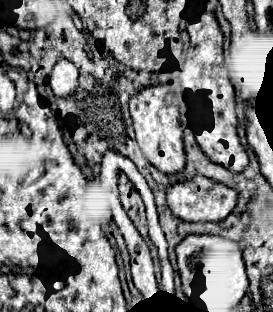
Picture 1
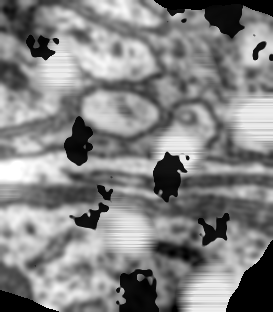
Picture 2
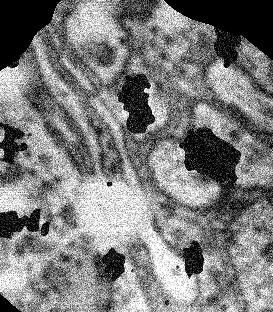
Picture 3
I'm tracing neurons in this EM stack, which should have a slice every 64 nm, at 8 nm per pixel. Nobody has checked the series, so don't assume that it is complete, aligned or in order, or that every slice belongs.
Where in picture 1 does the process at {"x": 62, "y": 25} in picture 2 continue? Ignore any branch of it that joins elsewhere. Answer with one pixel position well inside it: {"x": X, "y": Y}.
{"x": 205, "y": 79}

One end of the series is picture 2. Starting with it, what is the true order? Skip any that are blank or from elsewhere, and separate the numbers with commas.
2, 3, 1

